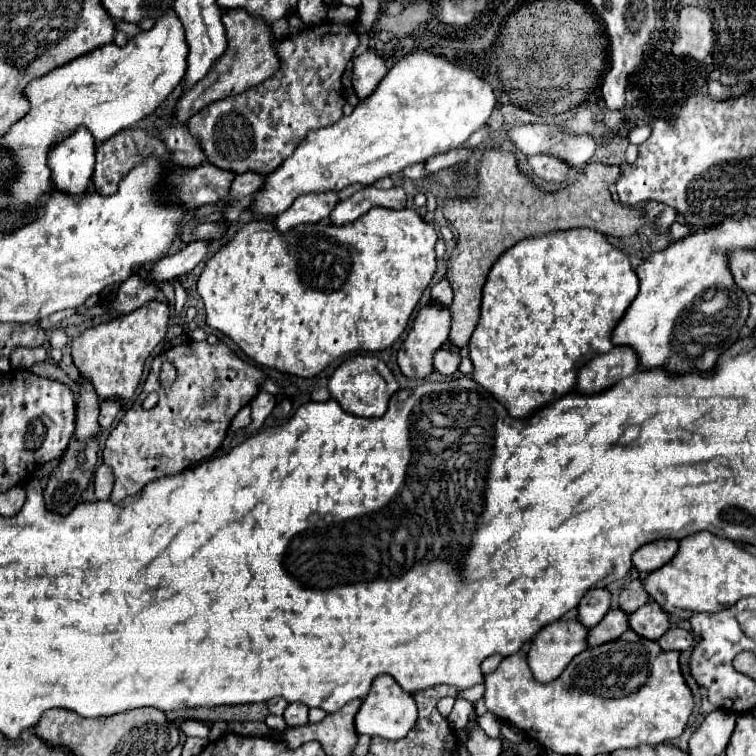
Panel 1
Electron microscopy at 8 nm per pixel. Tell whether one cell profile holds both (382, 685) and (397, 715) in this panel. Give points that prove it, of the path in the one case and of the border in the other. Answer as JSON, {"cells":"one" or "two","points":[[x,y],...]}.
{"cells":"one","points":[[390,708]]}

